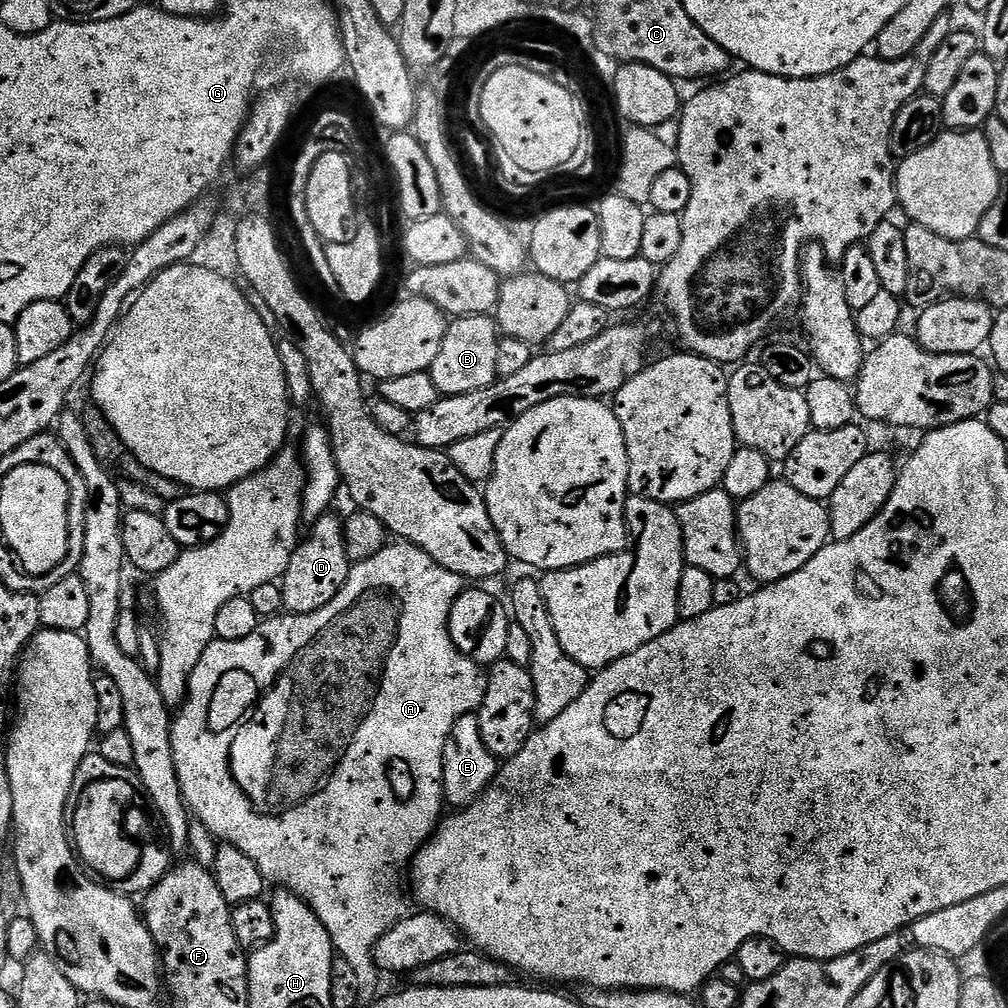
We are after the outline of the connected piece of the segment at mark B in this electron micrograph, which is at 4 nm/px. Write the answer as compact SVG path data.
M491 315L453 319L442 338L442 350L438 350L438 358L434 358L430 369L440 395L470 394L470 390L482 390L493 384L498 378L498 342L501 335Z

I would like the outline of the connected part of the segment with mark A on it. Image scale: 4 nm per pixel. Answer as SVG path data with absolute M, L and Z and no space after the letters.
M401 539L389 542L384 545L382 550L378 550L378 554L374 554L372 558L358 561L349 567L348 577L342 586L342 590L338 590L338 594L330 602L326 602L326 606L322 606L322 610L311 612L310 614L302 614L301 616L281 614L265 619L254 630L254 634L249 634L247 638L238 638L238 642L213 640L206 650L206 654L202 654L202 659L198 661L198 666L194 666L194 674L190 674L190 678L188 679L188 696L185 697L184 703L180 705L172 721L174 766L178 774L180 793L183 794L184 802L188 805L191 815L197 821L204 823L206 830L212 832L217 841L242 850L242 854L246 854L246 858L250 858L250 862L254 862L254 866L258 866L258 870L264 875L265 881L272 883L273 880L274 883L280 884L276 886L302 897L311 906L314 914L318 914L322 926L326 926L326 930L330 934L335 955L346 958L346 962L350 962L350 966L354 966L354 970L358 973L360 995L364 998L372 995L372 997L375 997L377 995L377 993L375 994L376 987L379 986L380 979L382 979L382 973L374 962L374 946L378 942L378 938L382 938L382 934L386 934L386 930L393 928L400 920L405 919L406 916L406 911L404 912L404 892L400 889L400 867L404 863L405 867L415 857L416 853L424 847L428 839L432 837L433 832L436 831L437 824L442 819L442 813L445 811L443 808L446 808L444 783L442 782L442 754L446 746L446 738L452 733L454 722L458 722L458 718L462 718L463 716L473 715L479 709L484 697L486 676L482 671L481 665L475 664L473 660L467 660L456 649L448 633L450 610L454 606L456 599L460 597L461 592L465 591L465 588L466 581L464 577L458 574L450 574L442 566L438 566L438 562L434 562L434 558L430 558L430 554L426 554L418 546L409 544L408 541Z

